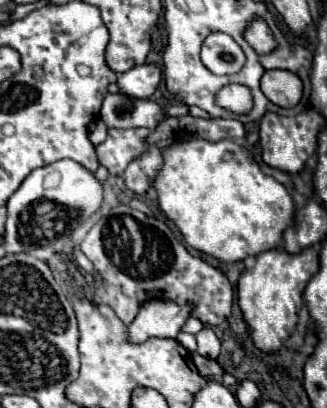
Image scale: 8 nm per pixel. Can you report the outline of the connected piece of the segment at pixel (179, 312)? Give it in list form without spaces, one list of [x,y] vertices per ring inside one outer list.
[[[150,300],[140,306],[134,322],[128,324],[128,342],[140,344],[148,338],[176,338],[190,312],[190,304],[178,306],[168,300]]]

